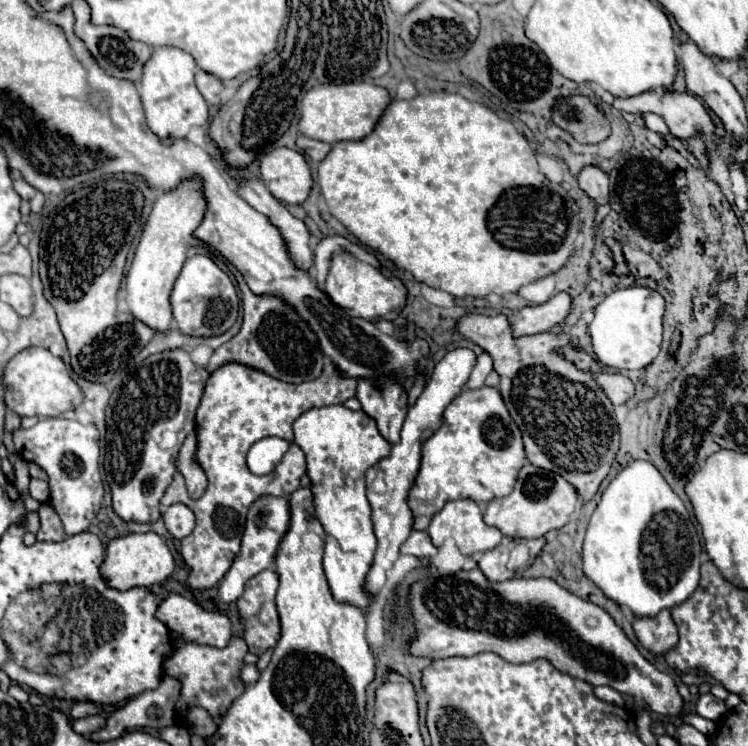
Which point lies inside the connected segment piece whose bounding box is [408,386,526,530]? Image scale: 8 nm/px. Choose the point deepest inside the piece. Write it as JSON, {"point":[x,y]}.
{"point":[476,454]}

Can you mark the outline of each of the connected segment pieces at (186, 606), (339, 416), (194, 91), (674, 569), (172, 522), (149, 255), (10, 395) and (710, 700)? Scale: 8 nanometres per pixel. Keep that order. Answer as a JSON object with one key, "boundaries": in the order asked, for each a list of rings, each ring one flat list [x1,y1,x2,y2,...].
{"boundaries":[[[170,594,160,604,156,616,174,632,178,632,186,642,222,646,228,642,230,620,218,610,206,610,198,602,188,600,178,594]],[[342,404,310,408,294,420,292,428,294,444,300,446,306,456,306,474,310,478,316,518,326,532,324,572,332,596,338,602,368,608,372,598,362,592,362,582,376,552,376,536,366,500,364,474,372,464,388,456,392,444,380,436,376,422,364,410,354,412]],[[156,48,152,58,144,66,138,90,146,108,146,122,148,128,156,136,160,136,160,140,164,140,164,144,172,144,172,140,186,138,192,126,204,126,208,122,208,104,194,84,194,74,194,58,180,48]],[[634,460,632,464,628,464,622,472,618,472,614,476,614,480,608,484,608,488,602,492,602,500,598,502,592,518,590,518,590,524,588,524,588,532,586,532,586,538,584,538,584,552,582,552,582,570,584,574,610,598,614,600,618,606,628,606,632,610,634,616,656,616,662,608,672,608,676,604,682,604,698,586,698,580,700,580,700,538,696,534,696,528,694,524,690,522,688,518,688,510,684,506,684,502,672,492,672,488,668,488,668,482,664,480,664,476,660,476,660,472,656,470,656,466,652,462,646,462,646,460]],[[172,504,162,514,162,518,164,518,164,524,166,524,168,532,174,538,186,538,194,530,194,524,196,524,194,512,184,504]],[[182,180,176,188,162,192,148,216,146,228,142,232,140,244,136,248,128,278,126,278,126,302,130,312,158,332,166,332,172,326,172,306,170,294,174,282,184,266,186,254,190,246,194,246,194,230,204,220,206,200,204,188,200,188,200,180]],[[26,348,18,352,6,366,2,384,6,386,6,404,20,416,56,418,76,410,84,402,82,388,70,378,62,358,52,356,46,348]],[[702,694,698,700,696,700,696,712,706,718,706,720,720,720,724,716,724,712,728,710,726,702,724,700,718,700,716,696,712,694]]]}

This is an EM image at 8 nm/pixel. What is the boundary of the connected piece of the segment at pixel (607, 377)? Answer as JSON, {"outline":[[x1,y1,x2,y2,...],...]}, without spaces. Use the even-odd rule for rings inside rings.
{"outline":[[598,372,594,374,594,380,600,384,604,394,612,400,614,406,628,402,634,396,634,384,616,372]]}

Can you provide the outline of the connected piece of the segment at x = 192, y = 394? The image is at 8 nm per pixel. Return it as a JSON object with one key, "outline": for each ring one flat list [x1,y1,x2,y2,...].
{"outline":[[182,348,166,350,154,356,148,356,144,362,134,364,132,370,122,378,122,384,112,392,106,408,106,430,108,446,104,454,106,480,112,490,114,512,122,520,134,522,154,522,160,516,160,498,164,496,172,476,176,472,178,452,190,432,194,432,194,414,200,404,204,384,210,372,192,362,190,354]]}

